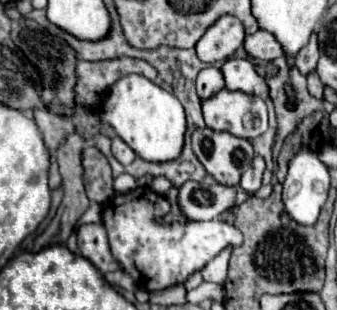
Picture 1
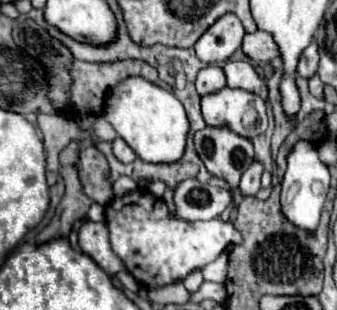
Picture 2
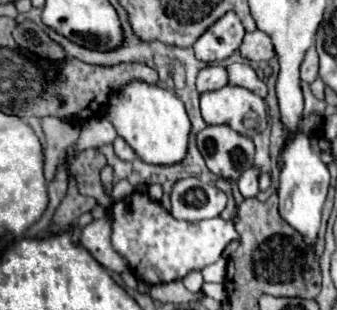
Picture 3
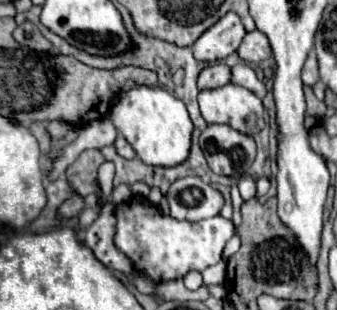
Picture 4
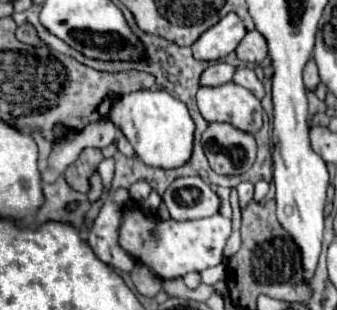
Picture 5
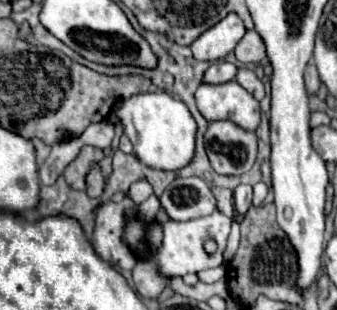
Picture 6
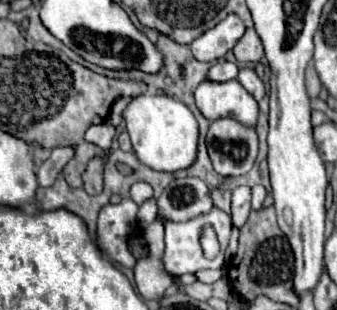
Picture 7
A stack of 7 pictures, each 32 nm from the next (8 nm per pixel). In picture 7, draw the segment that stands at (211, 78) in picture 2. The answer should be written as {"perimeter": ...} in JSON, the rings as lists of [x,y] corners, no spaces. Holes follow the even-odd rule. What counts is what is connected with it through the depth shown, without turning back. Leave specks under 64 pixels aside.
{"perimeter":[[[220,60],[208,70],[206,80],[210,80],[210,82],[228,82],[228,80],[234,80],[236,74],[238,74],[238,66],[234,62]]]}

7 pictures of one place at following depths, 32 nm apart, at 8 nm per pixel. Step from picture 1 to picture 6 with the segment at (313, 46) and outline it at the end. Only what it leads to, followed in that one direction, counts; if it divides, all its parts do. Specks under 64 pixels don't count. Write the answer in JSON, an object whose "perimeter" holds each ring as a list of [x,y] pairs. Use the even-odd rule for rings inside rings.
{"perimeter":[[[306,66],[306,72],[304,72],[304,80],[306,80],[306,90],[310,92],[310,94],[316,94],[316,90],[318,90],[318,86],[320,86],[320,78],[318,78],[318,70],[316,70],[316,66]]]}

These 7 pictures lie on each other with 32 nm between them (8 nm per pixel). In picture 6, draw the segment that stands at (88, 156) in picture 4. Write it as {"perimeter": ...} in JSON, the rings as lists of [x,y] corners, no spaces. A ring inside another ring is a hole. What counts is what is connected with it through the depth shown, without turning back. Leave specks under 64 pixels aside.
{"perimeter":[[[84,146],[78,154],[78,158],[64,170],[64,178],[66,182],[74,188],[74,190],[86,190],[86,176],[90,172],[92,162],[100,162],[104,158],[100,148],[92,148],[92,146]]]}

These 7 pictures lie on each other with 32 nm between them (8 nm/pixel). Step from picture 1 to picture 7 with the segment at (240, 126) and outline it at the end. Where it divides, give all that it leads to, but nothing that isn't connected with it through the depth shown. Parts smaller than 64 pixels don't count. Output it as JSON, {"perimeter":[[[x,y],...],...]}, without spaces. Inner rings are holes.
{"perimeter":[[[204,80],[196,88],[196,106],[208,120],[232,118],[248,128],[258,124],[258,102],[248,92],[244,92],[244,86],[238,80]]]}

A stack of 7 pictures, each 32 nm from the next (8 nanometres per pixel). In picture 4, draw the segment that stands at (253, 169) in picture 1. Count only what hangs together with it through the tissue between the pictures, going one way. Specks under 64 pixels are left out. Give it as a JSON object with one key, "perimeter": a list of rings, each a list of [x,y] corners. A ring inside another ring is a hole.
{"perimeter":[[[244,174],[238,182],[238,188],[240,188],[240,194],[244,200],[250,200],[256,196],[256,178],[252,174]]]}

